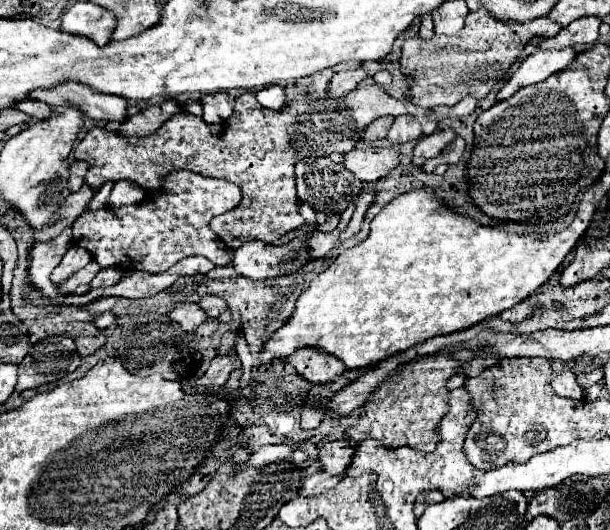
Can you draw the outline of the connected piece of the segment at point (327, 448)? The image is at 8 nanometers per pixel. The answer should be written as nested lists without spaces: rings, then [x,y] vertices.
[[[335,440],[321,448],[319,462],[323,464],[325,472],[345,472],[349,468],[349,462],[355,454],[355,448],[349,440]]]

